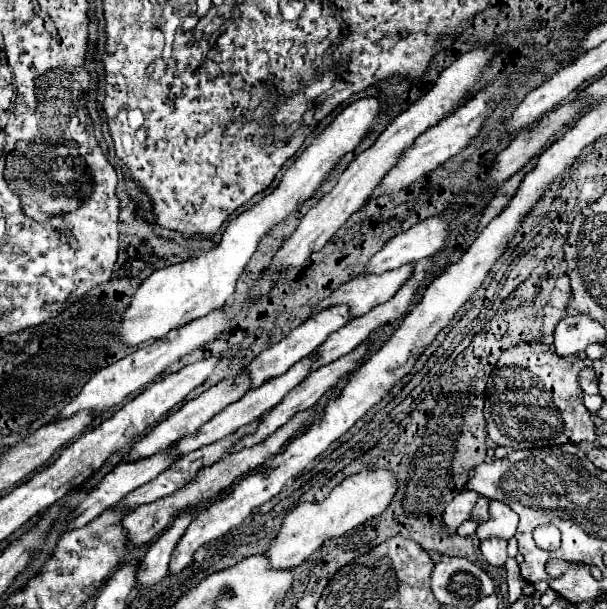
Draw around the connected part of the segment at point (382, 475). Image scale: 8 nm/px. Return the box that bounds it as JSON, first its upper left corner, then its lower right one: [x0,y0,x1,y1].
[264,469,396,571]

